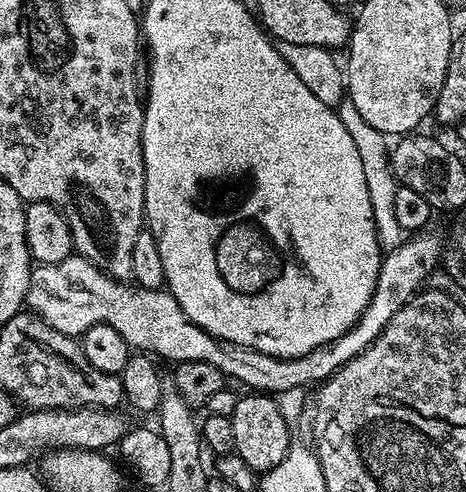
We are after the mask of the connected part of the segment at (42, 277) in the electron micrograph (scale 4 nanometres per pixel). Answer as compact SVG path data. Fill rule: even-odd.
M416 234L405 239L403 244L381 259L374 294L358 322L354 322L354 326L346 330L342 338L334 338L334 342L326 342L326 346L318 346L310 350L310 354L298 358L274 358L270 354L262 354L262 350L238 346L238 342L212 336L188 317L171 292L115 280L98 270L88 259L75 254L67 256L62 262L33 267L25 305L29 311L67 336L78 338L91 326L113 326L131 349L156 358L162 356L176 364L210 362L210 366L222 370L229 381L246 384L250 387L247 389L258 394L279 394L294 388L305 389L308 384L323 384L343 364L362 354L362 350L376 341L390 318L394 318L394 314L406 306L408 299L425 287L424 279L428 271L440 260L440 240L428 235Z

